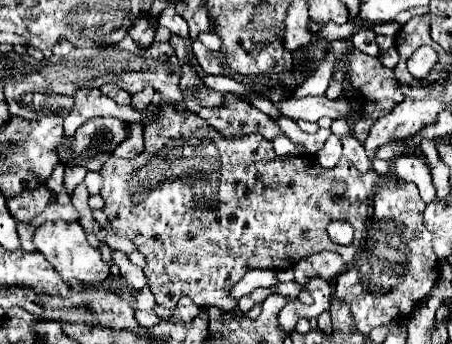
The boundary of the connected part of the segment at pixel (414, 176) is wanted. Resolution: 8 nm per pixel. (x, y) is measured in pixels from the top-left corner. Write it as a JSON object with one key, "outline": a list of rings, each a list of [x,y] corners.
{"outline":[[[401,156],[395,160],[395,172],[399,174],[399,178],[403,178],[407,182],[415,182],[419,186],[419,194],[425,204],[433,202],[435,186],[431,182],[431,172],[429,172],[427,162],[423,158]]]}

